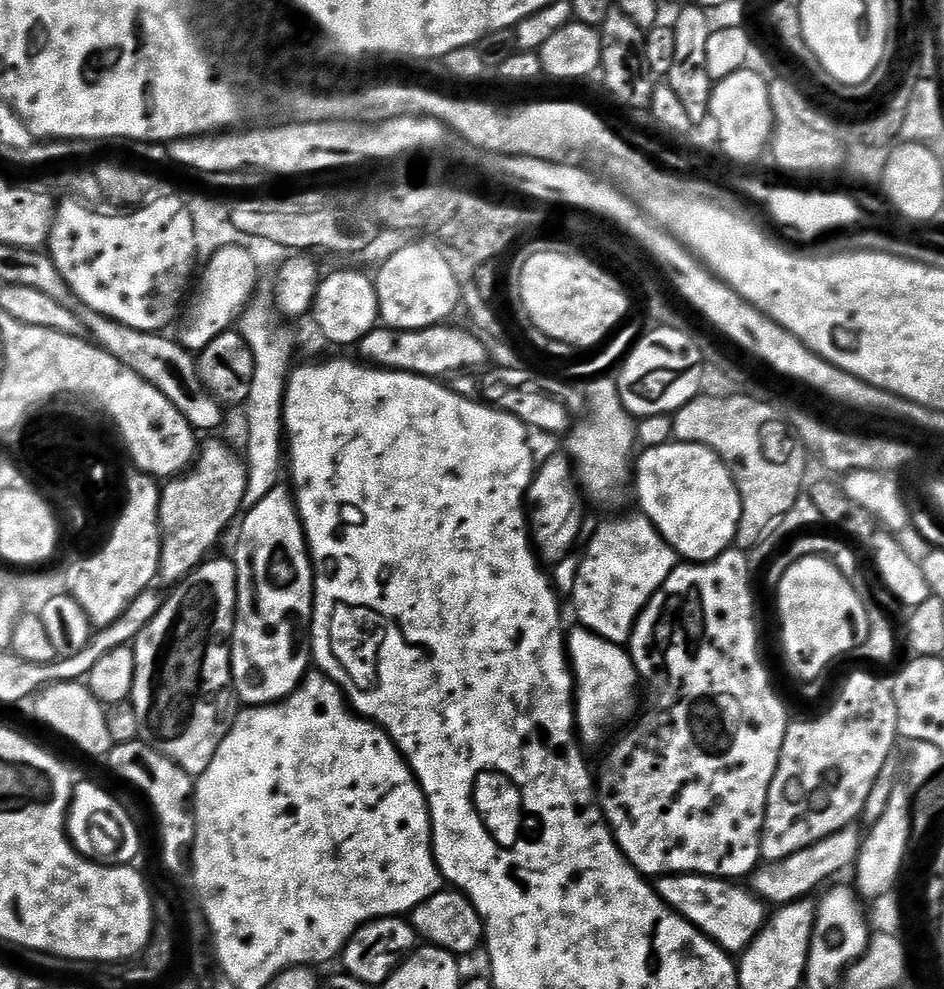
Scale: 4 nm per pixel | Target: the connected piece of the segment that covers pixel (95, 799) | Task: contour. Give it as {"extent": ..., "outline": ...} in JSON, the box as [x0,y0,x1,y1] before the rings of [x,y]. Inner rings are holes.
{"extent":[68,781,140,865],"outline":[[[77,781],[68,812],[68,835],[76,849],[96,864],[131,865],[139,850],[140,836],[127,810],[110,794],[92,782]]]}

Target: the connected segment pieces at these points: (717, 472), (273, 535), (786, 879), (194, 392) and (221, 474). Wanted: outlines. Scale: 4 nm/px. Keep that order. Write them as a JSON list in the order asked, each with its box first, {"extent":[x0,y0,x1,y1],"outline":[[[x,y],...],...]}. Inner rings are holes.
[{"extent":[634,443,742,564],"outline":[[[677,443],[675,446],[652,446],[646,454],[640,455],[634,460],[634,496],[636,492],[639,511],[653,523],[678,557],[694,564],[705,564],[735,545],[738,522],[742,518],[742,498],[736,479],[718,453],[701,444]]]},{"extent":[230,487,314,705],"outline":[[[287,487],[273,488],[243,516],[239,521],[240,545],[234,553],[236,621],[230,641],[232,687],[241,705],[277,704],[310,671],[308,635],[314,611],[310,541],[304,534],[293,493]]]},{"extent":[750,826,862,906],"outline":[[[856,826],[843,828],[798,850],[798,854],[790,854],[790,858],[761,863],[750,877],[751,891],[755,892],[768,906],[793,904],[796,900],[811,897],[812,891],[820,887],[823,889],[829,883],[827,880],[831,876],[836,876],[839,872],[846,871],[847,868],[849,871],[855,865],[862,839],[862,832],[858,829],[859,827]]]},{"extent":[78,307,224,432],"outline":[[[81,307],[78,312],[83,329],[107,350],[112,357],[118,358],[124,365],[135,370],[140,377],[146,378],[158,390],[169,398],[178,411],[187,418],[192,428],[198,432],[203,430],[217,431],[224,422],[223,407],[200,384],[197,376],[195,357],[182,347],[179,341],[166,338],[161,333],[134,330],[132,327],[122,326],[112,319],[106,318],[97,311]]]},{"extent":[159,439,248,582],"outline":[[[223,439],[199,445],[191,469],[163,485],[160,493],[159,579],[179,582],[204,563],[232,519],[237,519],[246,490],[248,466],[245,457]]]}]

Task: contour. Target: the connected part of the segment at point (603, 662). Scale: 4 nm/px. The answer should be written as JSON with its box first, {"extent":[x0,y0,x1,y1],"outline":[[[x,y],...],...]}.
{"extent":[566,626,638,745],"outline":[[[576,626],[566,636],[568,659],[574,677],[576,731],[581,745],[600,744],[638,704],[638,677],[631,655],[621,645],[611,644],[590,629]]]}

